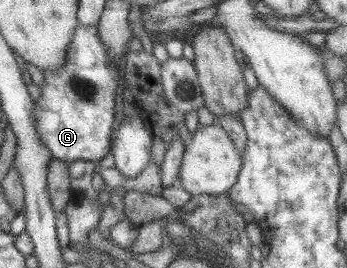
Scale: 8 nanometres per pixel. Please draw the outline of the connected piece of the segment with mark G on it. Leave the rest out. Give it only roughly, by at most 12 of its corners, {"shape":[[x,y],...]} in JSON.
{"shape":[[77,23],[42,72],[37,137],[53,158],[110,153],[121,69]]}

